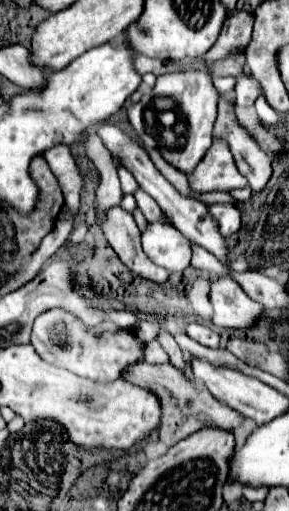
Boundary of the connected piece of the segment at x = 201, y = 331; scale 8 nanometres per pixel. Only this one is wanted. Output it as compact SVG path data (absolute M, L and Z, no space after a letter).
M193 323L193 325L187 327L187 333L189 333L189 337L193 337L195 341L199 341L201 345L207 345L207 347L211 347L211 349L217 349L217 347L219 347L221 337L219 337L219 333L217 333L215 329L209 329L209 327L205 327L205 325Z

